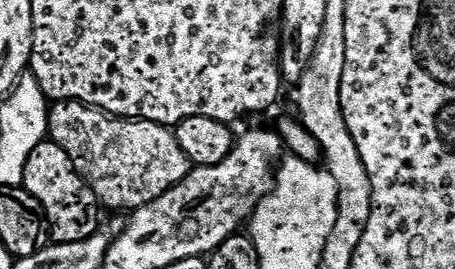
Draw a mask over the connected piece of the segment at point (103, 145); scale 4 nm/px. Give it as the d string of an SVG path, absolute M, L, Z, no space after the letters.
M53 102L49 107L48 137L67 156L95 192L98 203L109 210L132 212L159 200L163 192L175 188L189 175L191 163L187 152L179 148L176 133L168 126L114 118L82 102Z

